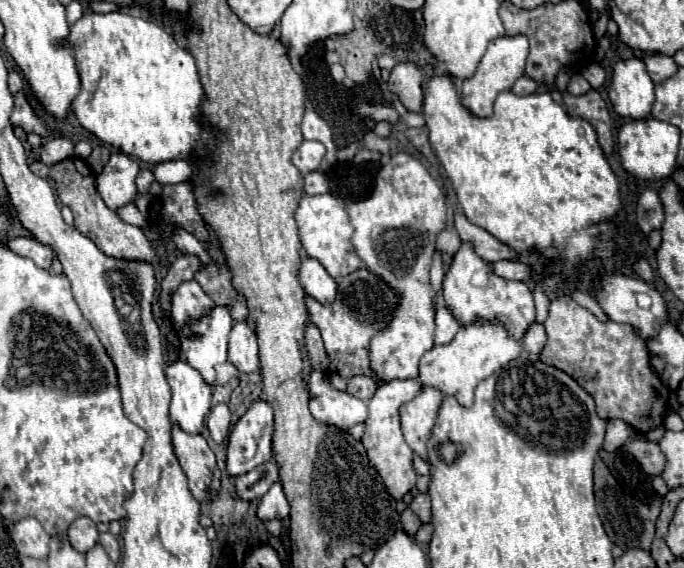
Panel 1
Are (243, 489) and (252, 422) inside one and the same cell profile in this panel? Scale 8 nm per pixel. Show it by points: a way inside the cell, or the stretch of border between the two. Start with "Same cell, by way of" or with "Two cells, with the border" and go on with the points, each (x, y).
Two cells, with the border (235, 477), (242, 476), (242, 474), (254, 470), (260, 464), (273, 459)

